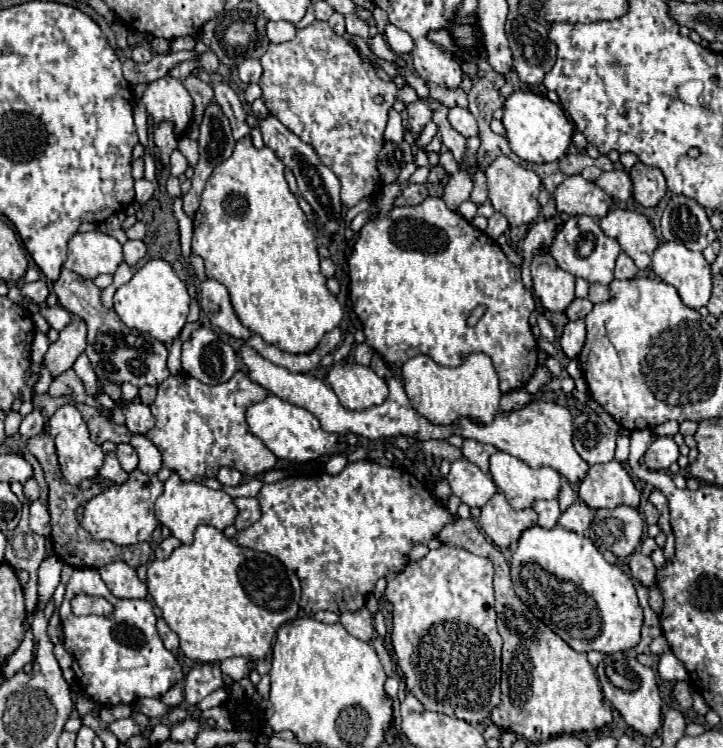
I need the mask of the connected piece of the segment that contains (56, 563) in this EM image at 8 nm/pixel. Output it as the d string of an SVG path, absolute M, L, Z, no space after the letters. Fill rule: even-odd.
M54 553L46 555L38 569L38 595L40 595L38 601L48 603L48 599L54 595L54 591L60 583L60 571L62 571L60 559L56 559Z

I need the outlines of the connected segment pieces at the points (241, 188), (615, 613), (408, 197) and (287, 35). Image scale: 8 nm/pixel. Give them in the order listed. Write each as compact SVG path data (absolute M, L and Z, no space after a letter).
M250 137L242 139L240 147L234 147L232 157L226 159L224 165L218 165L216 183L206 183L200 209L192 221L192 251L204 259L206 277L220 281L228 289L240 323L260 335L264 343L292 355L312 353L324 333L338 327L342 307L326 287L326 277L320 273L314 233L306 225L306 215L284 179L284 163L276 159L272 149L256 149Z
M538 525L528 527L520 539L518 547L510 557L510 579L514 583L514 593L522 603L556 635L560 635L574 651L600 651L616 653L638 645L642 629L642 607L638 603L634 585L630 577L616 565L610 565L596 545L574 531L568 531L560 525L544 529Z
M408 185L394 199L394 205L420 205L428 197L426 185Z
M268 21L266 33L268 33L268 39L272 43L284 43L284 41L290 41L294 37L296 27L288 21Z

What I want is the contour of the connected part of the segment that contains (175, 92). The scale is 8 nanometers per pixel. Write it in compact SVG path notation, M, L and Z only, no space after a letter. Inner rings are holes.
M166 75L152 81L142 95L142 103L154 125L160 121L172 121L178 137L186 133L192 121L192 97L180 79Z

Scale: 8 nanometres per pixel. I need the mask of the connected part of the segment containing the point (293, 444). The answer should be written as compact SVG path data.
M268 393L266 399L246 407L246 423L248 423L248 431L252 435L256 435L258 439L262 439L262 443L278 459L288 459L288 461L302 463L302 461L318 459L324 453L340 453L340 451L346 451L346 449L356 445L356 435L352 435L352 433L346 435L344 443L336 443L338 435L322 431L318 419L310 411L306 411L302 407L296 407L292 403L286 403L272 393Z

